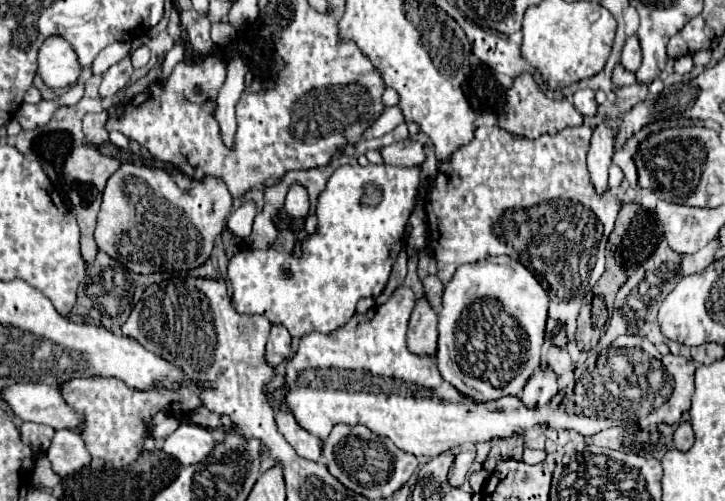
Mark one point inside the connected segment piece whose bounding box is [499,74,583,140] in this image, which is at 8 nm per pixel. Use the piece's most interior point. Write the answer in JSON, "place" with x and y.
{"place":[528,112]}

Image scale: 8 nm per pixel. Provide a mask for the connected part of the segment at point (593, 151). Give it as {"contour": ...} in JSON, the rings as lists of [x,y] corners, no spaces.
{"contour":[[[605,120],[601,122],[591,138],[591,148],[587,154],[587,168],[591,174],[591,182],[597,190],[597,194],[605,194],[609,190],[607,178],[609,178],[609,166],[613,158],[613,136],[615,136],[615,122]]]}

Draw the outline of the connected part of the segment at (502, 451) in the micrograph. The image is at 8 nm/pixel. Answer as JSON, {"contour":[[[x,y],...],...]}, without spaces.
{"contour":[[[511,436],[511,438],[499,438],[499,440],[493,440],[493,446],[491,446],[491,452],[487,456],[487,462],[483,464],[483,468],[487,472],[493,472],[495,470],[495,464],[501,460],[501,456],[511,456],[515,460],[519,460],[523,456],[523,436]]]}

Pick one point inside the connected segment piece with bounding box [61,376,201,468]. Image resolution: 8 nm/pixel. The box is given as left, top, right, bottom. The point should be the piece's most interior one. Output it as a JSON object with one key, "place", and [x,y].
{"place":[117,419]}

